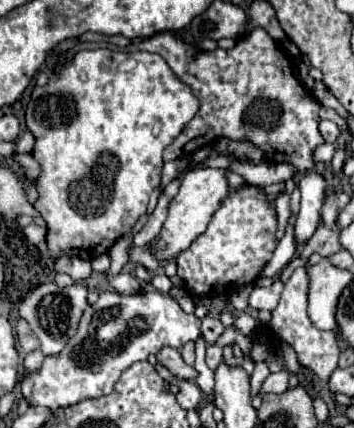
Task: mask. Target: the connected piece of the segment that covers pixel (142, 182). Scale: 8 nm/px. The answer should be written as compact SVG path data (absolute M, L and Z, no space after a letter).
M82 50L64 70L52 74L44 88L34 88L26 108L26 126L36 138L32 156L42 168L36 180L38 200L34 202L34 208L48 224L48 248L42 260L54 266L58 258L78 256L82 260L94 260L106 254L146 214L148 198L160 184L162 150L182 132L196 112L198 100L192 90L174 78L158 54L150 52Z

